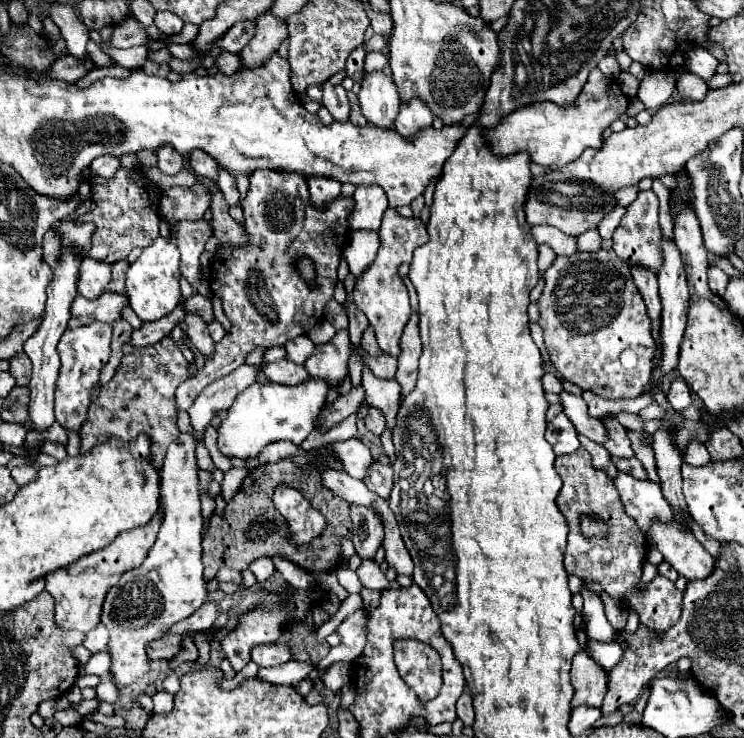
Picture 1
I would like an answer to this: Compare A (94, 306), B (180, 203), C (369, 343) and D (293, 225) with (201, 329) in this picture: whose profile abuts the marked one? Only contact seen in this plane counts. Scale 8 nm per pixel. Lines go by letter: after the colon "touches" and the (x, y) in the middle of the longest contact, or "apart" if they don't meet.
A: apart
B: apart
C: apart
D: touches (211, 351)

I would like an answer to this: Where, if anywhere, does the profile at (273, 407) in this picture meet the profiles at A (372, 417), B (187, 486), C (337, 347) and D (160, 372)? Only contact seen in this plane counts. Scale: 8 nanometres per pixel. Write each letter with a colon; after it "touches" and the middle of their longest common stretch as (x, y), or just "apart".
A: apart
B: touches (240, 394)
C: touches (321, 378)
D: apart

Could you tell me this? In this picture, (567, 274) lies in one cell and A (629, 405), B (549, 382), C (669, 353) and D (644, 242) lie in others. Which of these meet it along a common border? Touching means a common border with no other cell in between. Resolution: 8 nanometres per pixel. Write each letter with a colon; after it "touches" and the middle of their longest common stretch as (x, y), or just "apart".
A: touches (612, 399)
B: touches (556, 372)
C: touches (650, 375)
D: touches (621, 258)

